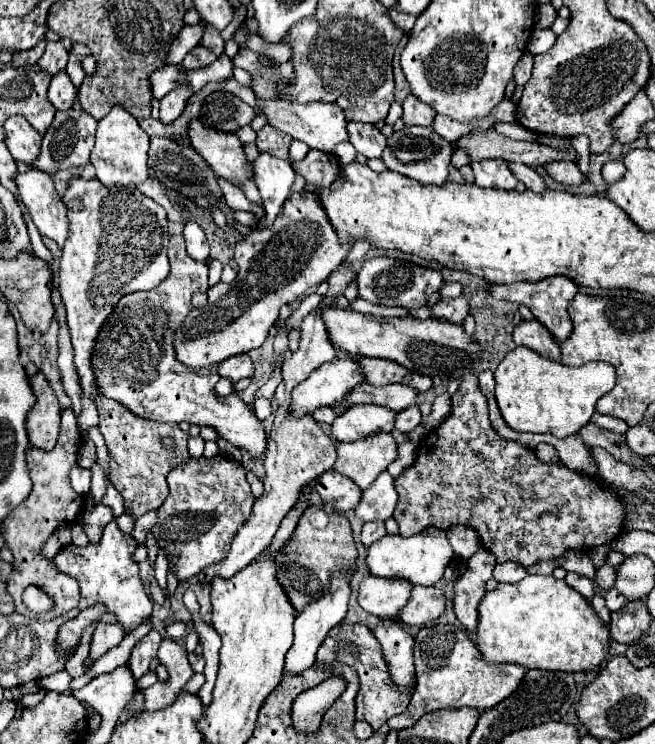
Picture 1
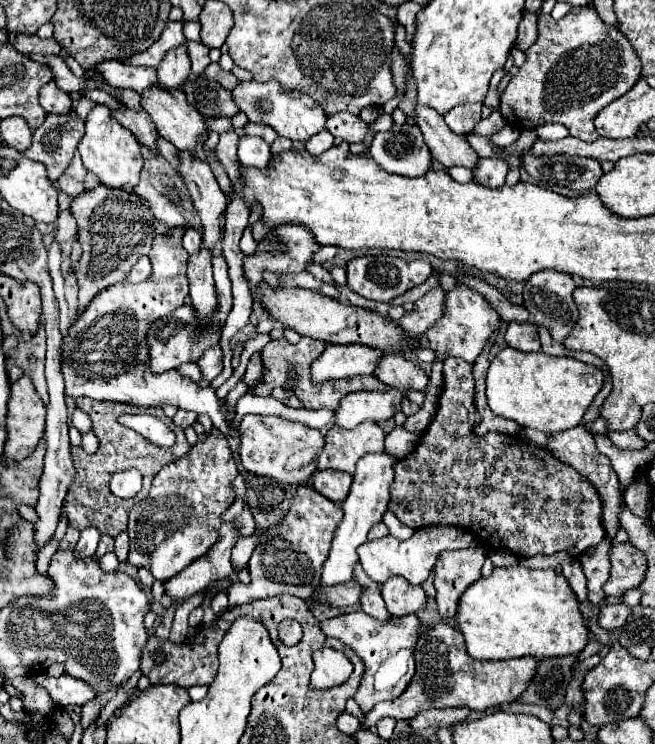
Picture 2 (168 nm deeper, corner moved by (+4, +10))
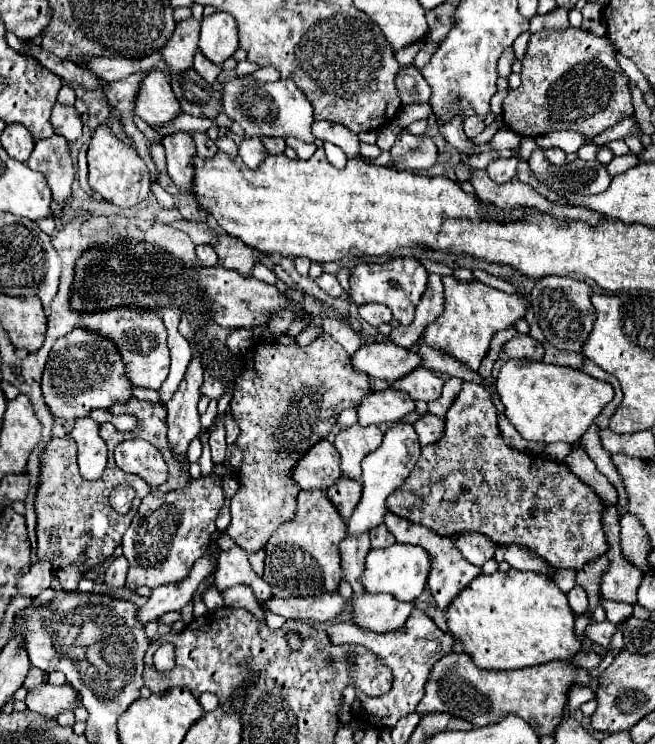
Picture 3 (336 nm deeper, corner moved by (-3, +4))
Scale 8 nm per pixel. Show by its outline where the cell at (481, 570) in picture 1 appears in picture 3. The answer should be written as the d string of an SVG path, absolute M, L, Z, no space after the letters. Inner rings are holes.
M388 512L388 516L384 518L384 524L386 524L386 528L394 534L396 542L400 542L400 544L416 544L416 546L428 550L428 558L432 560L432 570L430 570L430 576L428 576L428 588L430 588L430 594L434 596L434 600L436 600L436 604L438 604L438 608L440 608L442 612L446 612L446 608L448 608L448 604L452 602L452 598L454 598L464 586L468 586L468 582L472 582L472 580L480 574L480 568L474 566L474 564L470 564L470 562L458 552L458 548L454 546L452 538L440 536L440 534L428 530L426 526L414 524L414 522L410 522L410 520L404 520L404 518L400 518L400 516L392 514L392 512Z

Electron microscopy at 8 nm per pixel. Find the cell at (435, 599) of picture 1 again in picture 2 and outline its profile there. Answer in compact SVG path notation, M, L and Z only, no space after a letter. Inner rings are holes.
M389 578L381 586L381 596L387 604L391 616L405 616L415 614L417 610L425 608L427 594L421 586L409 586L405 578Z

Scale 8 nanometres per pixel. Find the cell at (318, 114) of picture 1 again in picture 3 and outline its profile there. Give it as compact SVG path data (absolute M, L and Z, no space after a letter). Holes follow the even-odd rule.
M234 78L222 86L222 108L224 114L238 122L246 136L294 136L304 142L314 142L310 132L314 116L312 104L308 104L306 96L292 84L292 80L278 80L278 82L260 82L256 78Z

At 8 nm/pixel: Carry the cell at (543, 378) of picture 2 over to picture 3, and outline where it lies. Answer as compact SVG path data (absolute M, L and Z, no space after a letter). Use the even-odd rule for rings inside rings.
M508 360L496 378L504 414L524 440L530 442L568 442L574 444L584 436L600 410L612 402L614 388L576 368L554 366L532 360Z

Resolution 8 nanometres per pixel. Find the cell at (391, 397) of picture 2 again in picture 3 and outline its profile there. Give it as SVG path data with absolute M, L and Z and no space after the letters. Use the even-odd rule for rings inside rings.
M386 388L364 396L364 400L358 406L358 424L370 426L370 424L398 422L412 410L414 400L406 392Z

